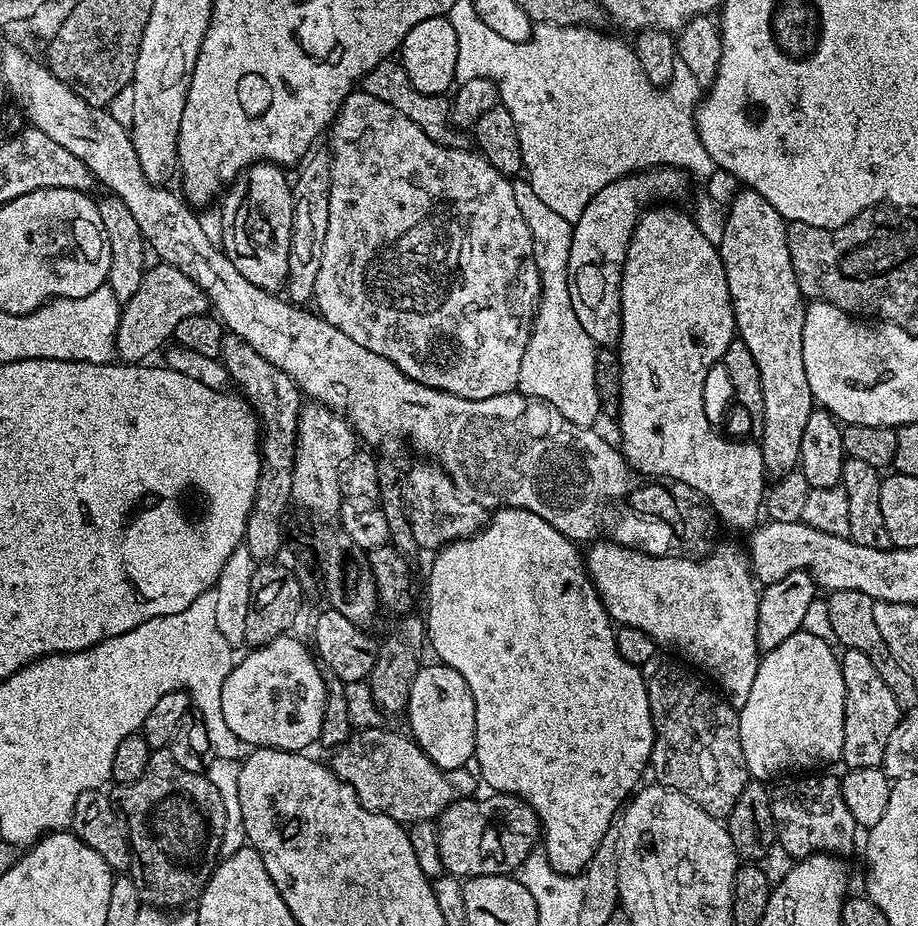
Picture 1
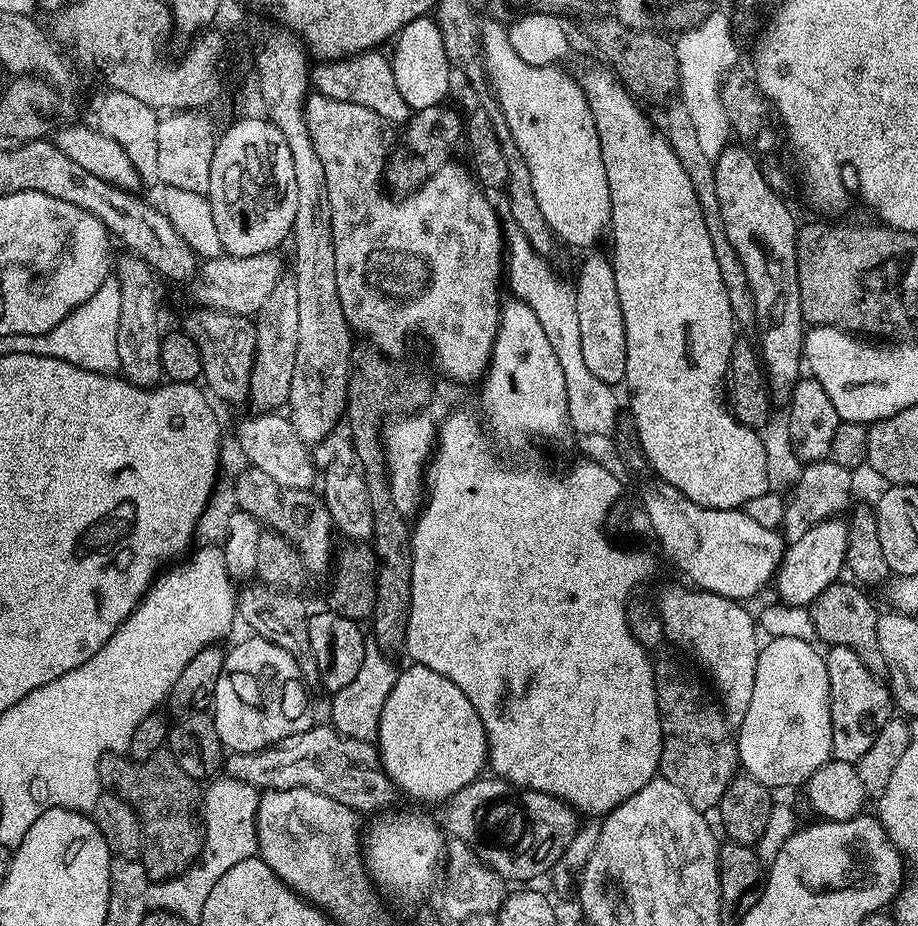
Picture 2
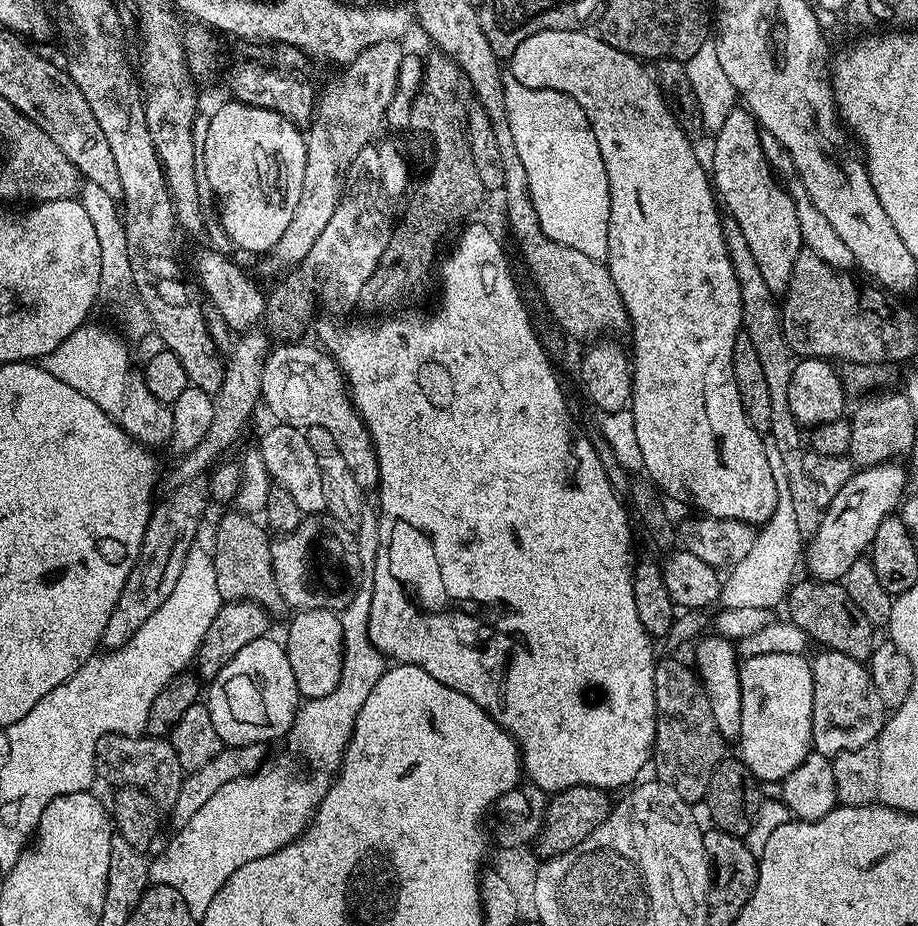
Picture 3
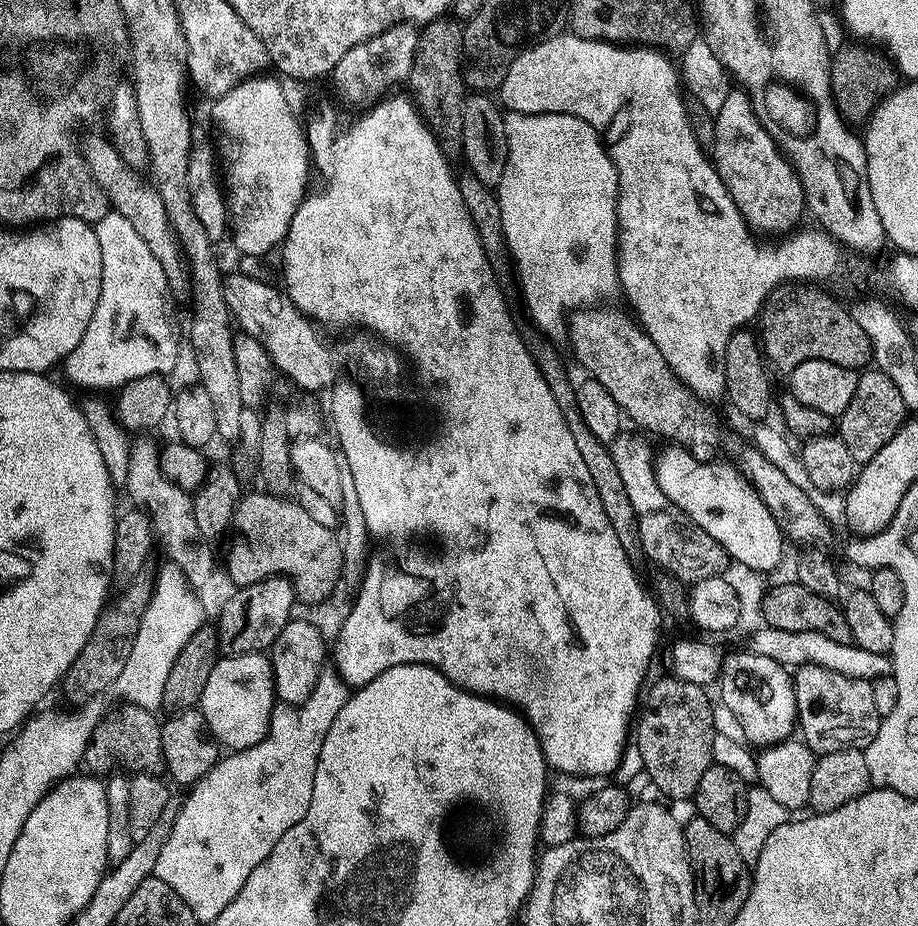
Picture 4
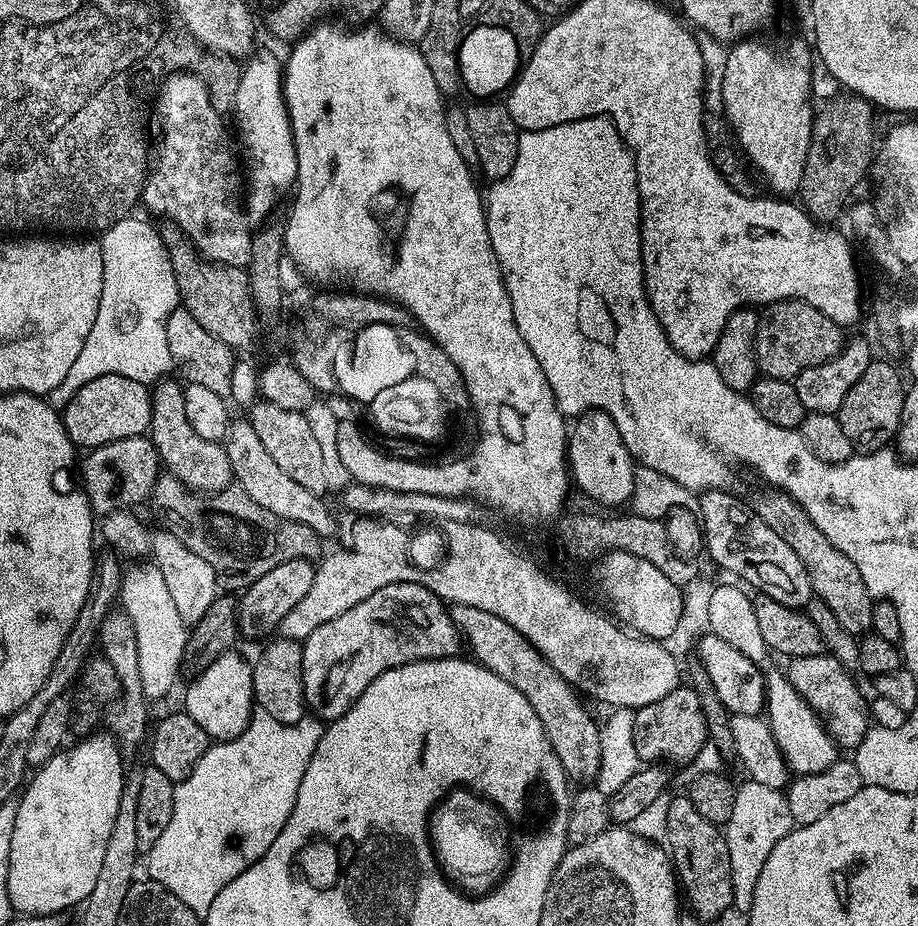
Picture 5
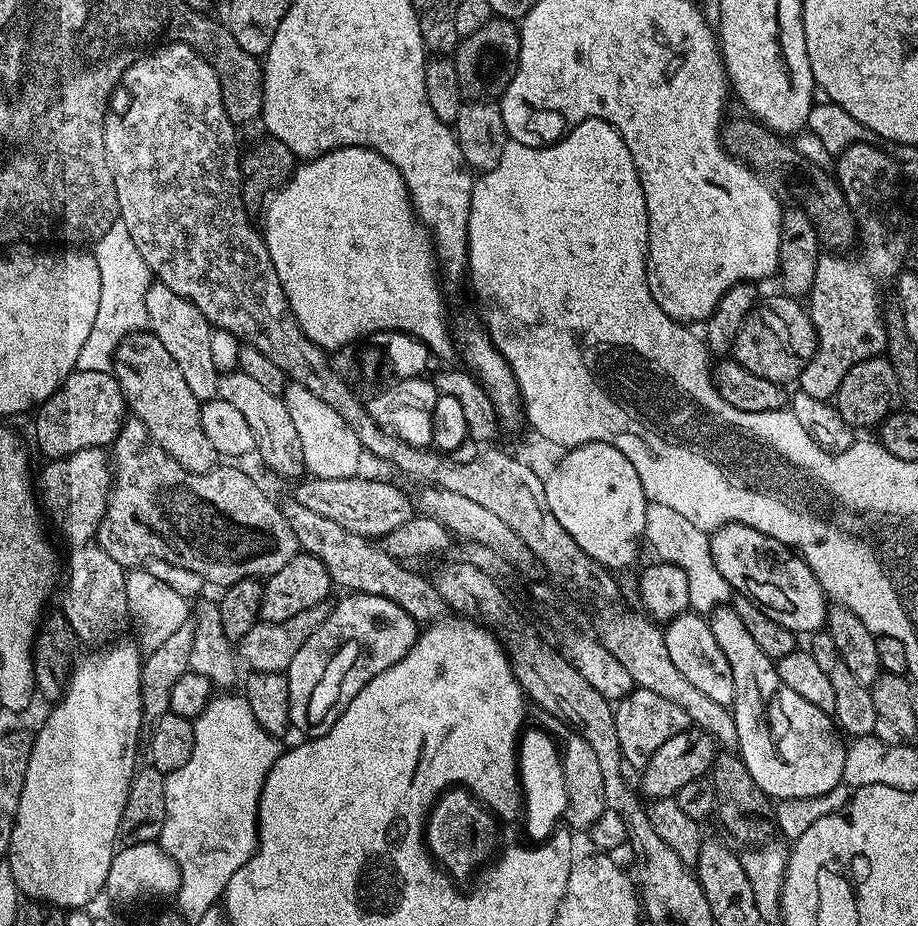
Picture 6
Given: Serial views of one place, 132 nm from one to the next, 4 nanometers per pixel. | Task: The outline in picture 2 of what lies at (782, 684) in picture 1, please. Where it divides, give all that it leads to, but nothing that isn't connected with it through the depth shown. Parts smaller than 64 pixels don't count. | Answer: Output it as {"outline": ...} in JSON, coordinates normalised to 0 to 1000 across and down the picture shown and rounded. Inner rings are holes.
{"outline":[[[840,688],[828,701],[826,724],[821,728],[821,751],[817,754],[817,767],[804,783],[802,810],[805,824],[814,837],[826,840],[839,853],[863,851],[866,847],[879,848],[880,841],[906,814],[906,775],[904,773],[904,732],[900,715],[888,694],[874,689]]]}

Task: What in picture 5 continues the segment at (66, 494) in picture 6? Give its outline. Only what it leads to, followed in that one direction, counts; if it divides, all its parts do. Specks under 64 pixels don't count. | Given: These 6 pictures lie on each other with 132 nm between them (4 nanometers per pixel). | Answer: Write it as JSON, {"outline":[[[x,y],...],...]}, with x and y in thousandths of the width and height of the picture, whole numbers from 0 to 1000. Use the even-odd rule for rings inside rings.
{"outline":[[[160,470],[133,473],[129,477],[112,479],[99,485],[86,502],[87,514],[92,517],[89,530],[96,536],[101,554],[112,559],[121,553],[143,550],[167,535],[170,517],[176,512],[172,486]]]}

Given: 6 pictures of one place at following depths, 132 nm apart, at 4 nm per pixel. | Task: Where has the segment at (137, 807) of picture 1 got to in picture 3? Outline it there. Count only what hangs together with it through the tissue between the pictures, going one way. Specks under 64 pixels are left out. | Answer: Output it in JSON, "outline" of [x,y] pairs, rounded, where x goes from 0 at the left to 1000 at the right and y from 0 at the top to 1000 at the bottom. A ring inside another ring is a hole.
{"outline":[[[117,790],[107,797],[102,810],[106,839],[121,849],[138,849],[153,851],[175,875],[186,874],[194,862],[194,853],[202,840],[202,832],[194,823],[194,814],[190,814],[190,806],[182,798],[160,793],[151,795],[134,795]]]}

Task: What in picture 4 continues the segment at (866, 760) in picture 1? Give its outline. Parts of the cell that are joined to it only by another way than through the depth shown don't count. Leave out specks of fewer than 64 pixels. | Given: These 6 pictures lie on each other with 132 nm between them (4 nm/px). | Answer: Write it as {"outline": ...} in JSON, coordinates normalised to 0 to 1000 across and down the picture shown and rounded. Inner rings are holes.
{"outline":[[[882,717],[866,722],[863,740],[867,754],[869,790],[885,812],[897,814],[927,808],[940,810],[946,807],[948,801],[952,801],[952,793],[956,793],[956,784],[961,775],[952,762],[952,745],[947,735],[922,731],[919,728],[913,728],[912,725],[901,722],[900,719]]]}

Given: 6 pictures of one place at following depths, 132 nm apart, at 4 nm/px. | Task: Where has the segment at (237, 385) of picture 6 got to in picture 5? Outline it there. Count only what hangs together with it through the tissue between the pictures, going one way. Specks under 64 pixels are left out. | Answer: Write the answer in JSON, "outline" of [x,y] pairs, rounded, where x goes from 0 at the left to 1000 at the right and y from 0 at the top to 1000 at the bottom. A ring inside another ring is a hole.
{"outline":[[[283,430],[273,441],[269,442],[268,451],[277,460],[277,465],[281,468],[281,473],[285,482],[303,499],[303,503],[320,521],[326,521],[333,525],[342,533],[352,537],[358,530],[355,521],[355,502],[351,496],[351,485],[346,483],[346,476],[342,474],[342,469],[338,464],[338,456],[334,448],[320,443],[307,443],[307,438],[298,438],[298,434]]]}

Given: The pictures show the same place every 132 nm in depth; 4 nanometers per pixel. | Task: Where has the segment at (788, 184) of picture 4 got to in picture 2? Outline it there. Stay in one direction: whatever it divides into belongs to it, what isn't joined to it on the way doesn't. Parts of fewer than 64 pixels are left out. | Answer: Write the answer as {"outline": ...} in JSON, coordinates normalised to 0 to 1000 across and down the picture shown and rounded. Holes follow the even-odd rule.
{"outline":[[[805,153],[794,154],[786,162],[779,176],[780,197],[783,226],[786,227],[788,243],[791,244],[795,265],[808,283],[816,301],[817,313],[821,317],[824,332],[824,359],[826,379],[838,410],[839,422],[846,433],[857,433],[863,425],[863,419],[874,406],[874,386],[876,383],[876,365],[878,351],[874,343],[874,326],[869,313],[869,287],[867,286],[867,248],[869,238],[863,234],[853,211],[844,207],[834,197],[829,174],[812,157]]]}

